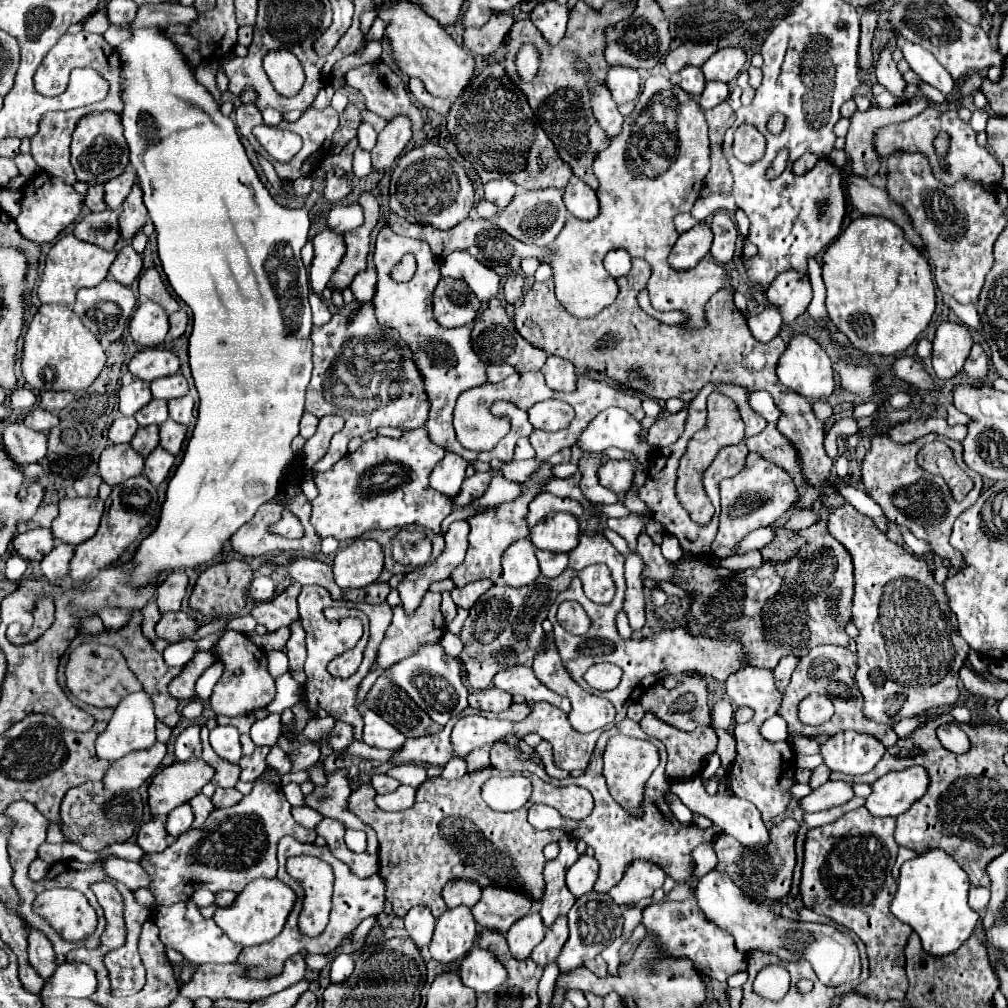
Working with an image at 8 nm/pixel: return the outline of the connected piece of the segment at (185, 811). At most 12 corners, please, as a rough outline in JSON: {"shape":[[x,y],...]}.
{"shape":[[182,804],[168,814],[166,830],[180,836],[190,830],[194,812]]}

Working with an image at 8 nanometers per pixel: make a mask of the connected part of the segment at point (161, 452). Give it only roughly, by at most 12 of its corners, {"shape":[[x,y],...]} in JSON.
{"shape":[[158,448],[146,458],[144,474],[154,486],[168,478],[174,456]]}

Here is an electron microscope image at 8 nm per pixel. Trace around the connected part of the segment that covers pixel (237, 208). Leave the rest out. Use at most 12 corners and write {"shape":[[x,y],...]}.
{"shape":[[164,28],[122,126],[198,420],[132,586],[208,564],[290,468],[308,206]]}

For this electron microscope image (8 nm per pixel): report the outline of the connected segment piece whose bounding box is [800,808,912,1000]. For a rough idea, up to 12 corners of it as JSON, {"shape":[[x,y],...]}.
{"shape":[[858,808],[812,828],[800,894],[854,930],[870,978],[904,998],[912,930],[890,912],[894,818]]}

